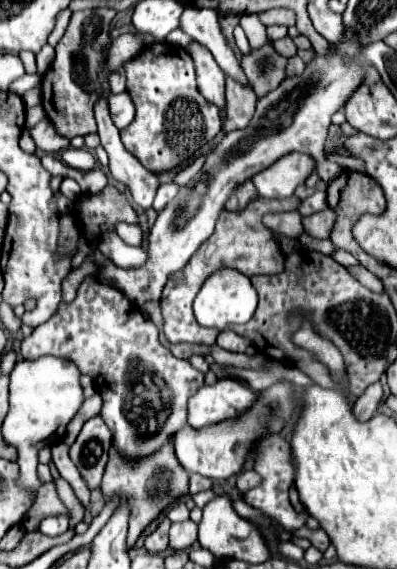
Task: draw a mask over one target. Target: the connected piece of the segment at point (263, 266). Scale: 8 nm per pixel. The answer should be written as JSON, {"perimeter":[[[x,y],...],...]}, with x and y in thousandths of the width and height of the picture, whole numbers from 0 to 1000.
{"perimeter":[[[743,343],[733,350],[647,346],[612,371],[597,371],[597,374],[562,371],[552,378],[537,413],[506,427],[506,438],[496,438],[496,445],[486,445],[486,452],[471,459],[466,473],[456,473],[456,476],[436,480],[436,487],[426,487],[426,494],[411,508],[406,547],[411,547],[411,561],[416,561],[416,589],[431,603],[516,603],[516,606],[542,603],[552,578],[501,571],[486,554],[486,525],[501,515],[511,494],[526,487],[526,480],[542,480],[557,469],[587,469],[587,473],[617,480],[622,487],[632,487],[632,483],[688,483],[688,480],[708,480],[718,473],[713,469],[718,452],[703,438],[693,409],[662,395],[662,378],[693,374],[693,371],[738,371],[738,367],[753,367],[753,360],[758,360],[758,350],[748,350]]]}

